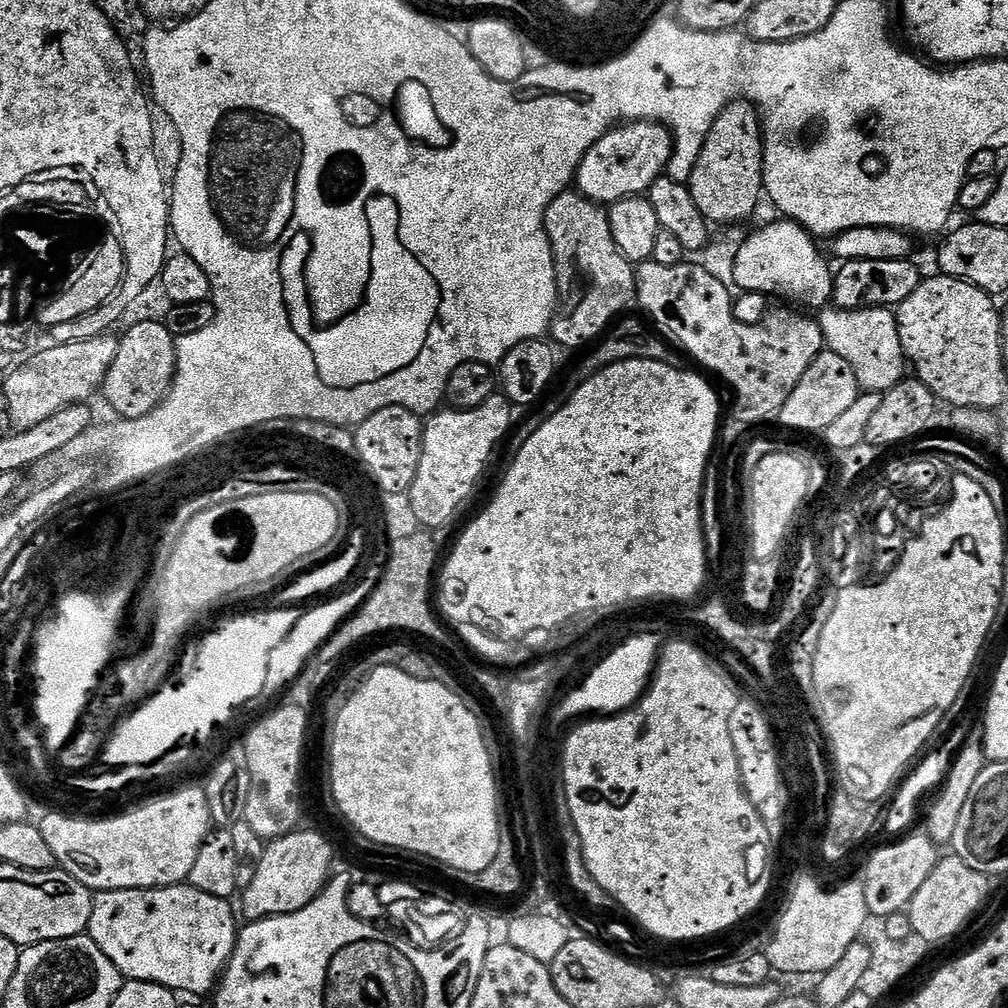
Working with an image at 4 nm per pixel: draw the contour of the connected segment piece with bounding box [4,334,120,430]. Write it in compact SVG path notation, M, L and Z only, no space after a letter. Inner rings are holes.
M105 334L92 337L89 340L72 341L69 344L55 344L36 352L24 365L16 366L7 373L8 381L4 384L4 400L8 403L8 416L12 419L13 429L23 430L38 426L38 422L46 422L50 414L62 410L67 404L79 404L91 401L91 396L97 395L98 389L104 383L104 375L108 372L110 362L120 345L115 335Z

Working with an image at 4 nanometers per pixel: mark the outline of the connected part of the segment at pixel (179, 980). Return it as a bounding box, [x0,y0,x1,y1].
[87,882,238,996]

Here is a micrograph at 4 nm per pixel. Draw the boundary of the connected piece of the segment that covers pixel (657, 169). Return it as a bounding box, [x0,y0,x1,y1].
[575,120,672,206]

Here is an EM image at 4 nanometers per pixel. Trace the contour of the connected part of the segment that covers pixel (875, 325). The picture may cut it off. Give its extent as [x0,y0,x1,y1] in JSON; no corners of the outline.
[818,306,906,394]

